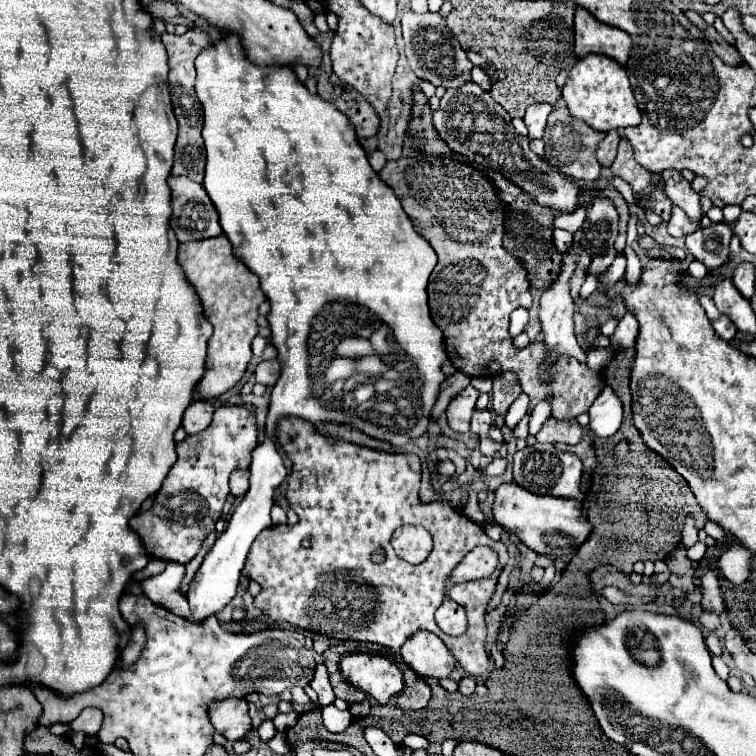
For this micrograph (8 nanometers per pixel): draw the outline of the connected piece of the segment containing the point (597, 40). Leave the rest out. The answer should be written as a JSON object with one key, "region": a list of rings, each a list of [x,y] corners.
{"region":[[[576,7],[574,17],[574,53],[576,57],[586,57],[590,53],[600,53],[626,65],[632,49],[632,39],[628,33],[594,19],[586,9]]]}

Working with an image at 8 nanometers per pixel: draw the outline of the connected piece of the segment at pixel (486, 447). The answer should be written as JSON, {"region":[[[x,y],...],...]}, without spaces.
{"region":[[[482,435],[482,437],[480,437],[480,445],[478,445],[478,449],[480,449],[482,455],[492,457],[496,451],[500,451],[502,445],[504,445],[504,443],[496,443],[496,441],[492,441],[488,435]]]}

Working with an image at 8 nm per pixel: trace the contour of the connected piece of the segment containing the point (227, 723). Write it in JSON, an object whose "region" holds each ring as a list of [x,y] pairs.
{"region":[[[226,697],[208,705],[208,719],[212,727],[228,741],[240,741],[252,729],[246,699]]]}

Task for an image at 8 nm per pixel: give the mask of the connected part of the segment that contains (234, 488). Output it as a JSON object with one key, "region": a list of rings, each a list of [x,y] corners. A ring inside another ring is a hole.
{"region":[[[236,469],[230,475],[230,493],[234,497],[244,497],[244,493],[248,491],[248,477],[250,477],[250,469]]]}

